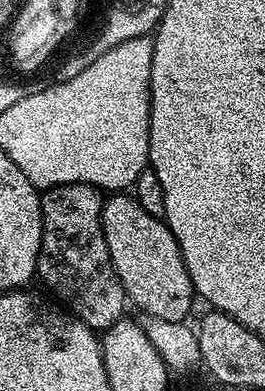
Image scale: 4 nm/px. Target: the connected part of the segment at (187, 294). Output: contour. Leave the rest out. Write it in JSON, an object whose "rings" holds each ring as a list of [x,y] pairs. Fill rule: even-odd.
{"rings":[[[113,192],[102,201],[101,223],[103,236],[107,240],[107,252],[111,252],[111,264],[123,284],[126,299],[132,305],[134,302],[142,310],[142,315],[159,320],[186,321],[193,310],[195,291],[191,276],[187,272],[187,264],[169,225],[164,220],[151,216],[151,212],[144,210],[137,203],[136,197],[129,192]]]}

